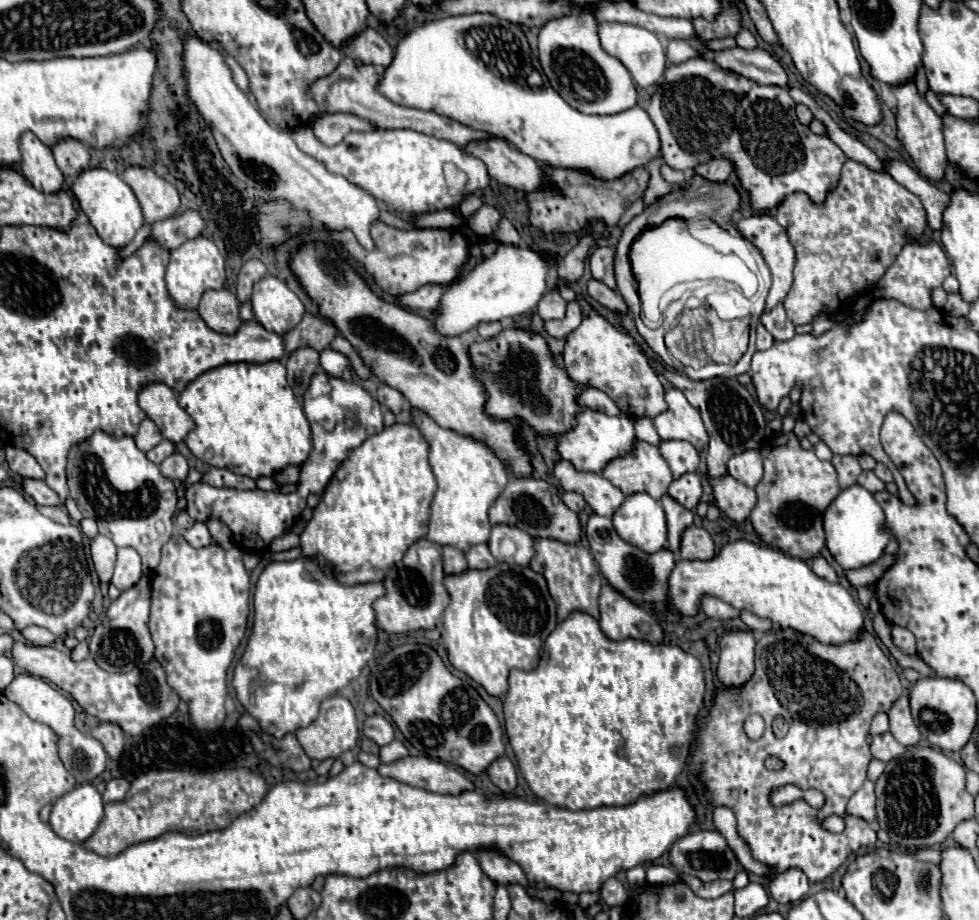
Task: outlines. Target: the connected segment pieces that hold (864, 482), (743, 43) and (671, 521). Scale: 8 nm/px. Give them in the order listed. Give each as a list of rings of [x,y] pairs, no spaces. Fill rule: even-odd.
[[[862,471],[860,477],[858,477],[858,483],[868,489],[870,493],[876,493],[876,491],[884,491],[884,483],[874,475],[874,471]]]
[[[740,29],[738,35],[736,35],[736,43],[742,47],[742,49],[754,49],[756,47],[756,39],[754,35],[748,31],[748,29]]]
[[[668,493],[660,499],[664,513],[666,513],[666,527],[668,527],[668,549],[678,553],[680,549],[680,535],[682,531],[692,525],[692,511],[682,507],[678,501],[674,501]]]

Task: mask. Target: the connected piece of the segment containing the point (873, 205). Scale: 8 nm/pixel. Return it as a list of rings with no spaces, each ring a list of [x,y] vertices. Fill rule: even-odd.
[[[846,159],[838,185],[828,191],[822,203],[814,203],[806,193],[792,193],[778,205],[776,219],[786,227],[796,249],[794,285],[784,299],[788,319],[794,325],[806,325],[820,313],[836,315],[850,309],[856,295],[868,293],[878,285],[908,239],[918,241],[926,233],[926,211],[920,199],[906,187],[900,187],[900,183],[896,183],[888,173],[872,171],[852,159]]]

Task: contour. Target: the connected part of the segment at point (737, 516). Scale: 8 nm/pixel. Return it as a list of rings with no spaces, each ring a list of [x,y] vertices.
[[[704,475],[706,481],[712,485],[712,493],[716,499],[716,505],[734,521],[742,523],[748,519],[748,511],[756,505],[756,493],[754,489],[746,487],[744,483],[736,481],[732,475],[722,475],[722,477],[708,477]]]

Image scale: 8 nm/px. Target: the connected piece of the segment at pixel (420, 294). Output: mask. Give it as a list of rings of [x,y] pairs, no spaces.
[[[428,285],[420,287],[412,293],[402,293],[398,295],[398,303],[410,309],[422,309],[422,311],[436,311],[440,295],[448,289],[448,285]]]

